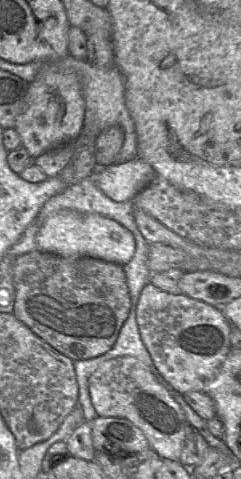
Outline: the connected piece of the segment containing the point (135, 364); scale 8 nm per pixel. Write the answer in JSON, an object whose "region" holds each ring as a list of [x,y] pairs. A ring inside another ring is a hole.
{"region":[[[122,356],[101,363],[89,377],[92,405],[99,417],[126,418],[145,435],[160,458],[179,462],[190,424],[175,396],[160,383],[152,370],[133,356]]]}

